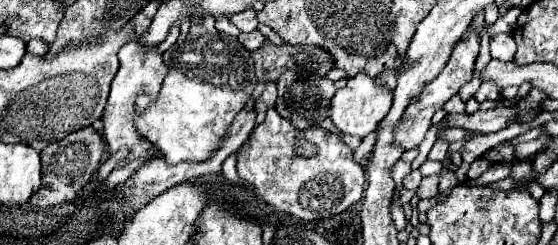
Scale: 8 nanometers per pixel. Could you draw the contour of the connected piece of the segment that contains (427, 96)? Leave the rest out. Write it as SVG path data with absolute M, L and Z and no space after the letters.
M472 27L472 29L468 31L468 37L466 37L466 39L460 39L460 41L456 43L454 51L452 51L452 57L448 59L448 63L446 63L446 67L442 69L442 73L440 73L436 79L432 79L430 83L426 83L424 89L422 89L422 93L420 93L420 97L408 105L404 123L400 123L400 125L396 127L396 135L394 135L394 137L396 137L396 145L400 145L400 147L404 147L404 149L416 149L416 147L424 141L426 131L428 131L430 125L432 125L432 123L430 123L432 115L434 115L438 109L442 109L442 105L444 105L452 95L456 95L458 89L460 89L464 83L468 83L468 81L472 79L474 61L476 61L476 57L478 57L478 51L480 51L480 33L478 33L476 27Z

